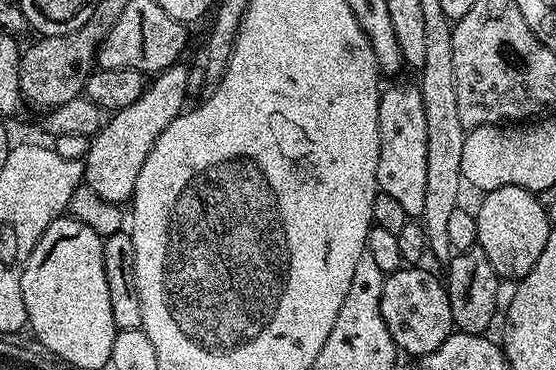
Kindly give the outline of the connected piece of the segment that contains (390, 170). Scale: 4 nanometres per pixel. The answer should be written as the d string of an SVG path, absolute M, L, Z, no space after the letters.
M391 82L391 85L384 87L379 94L379 157L377 158L377 188L378 191L390 194L393 199L398 202L405 214L409 218L422 217L425 210L425 150L427 149L427 131L425 130L425 102L423 95L419 89L418 83L411 82L411 84L395 84L399 82Z

